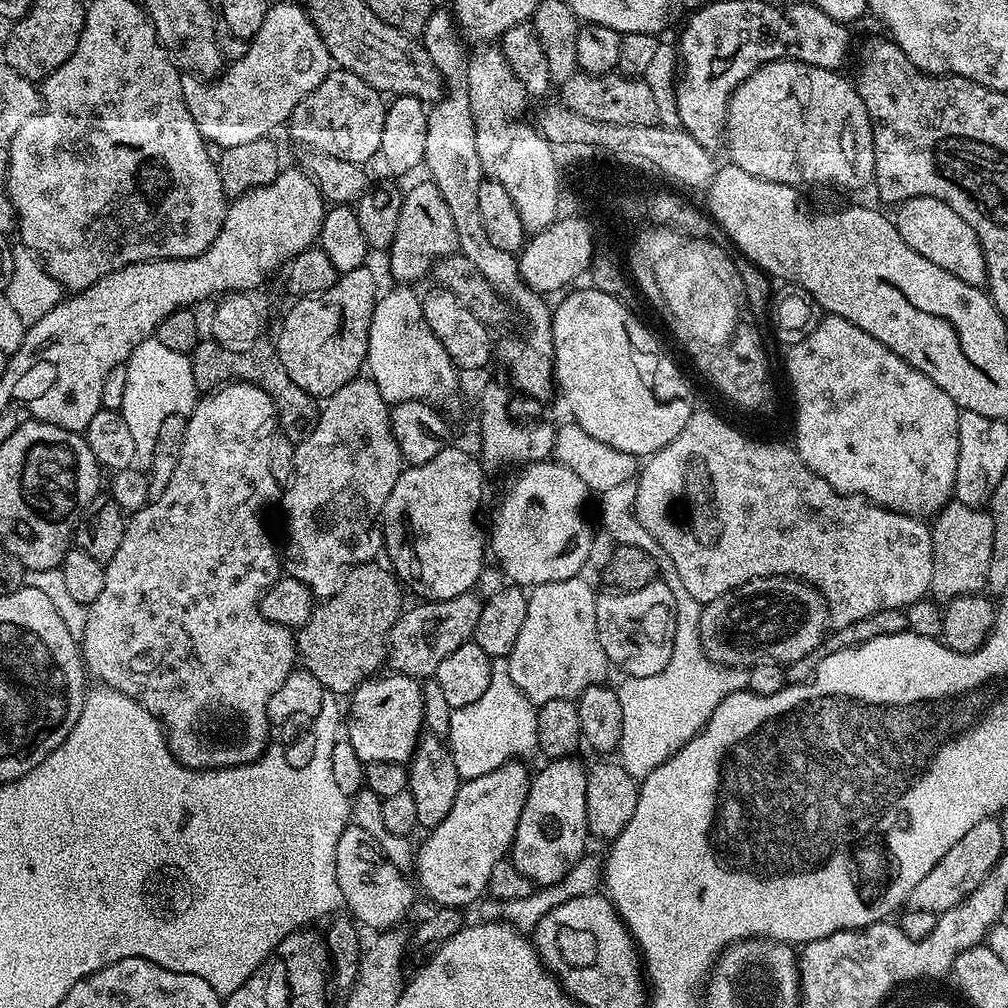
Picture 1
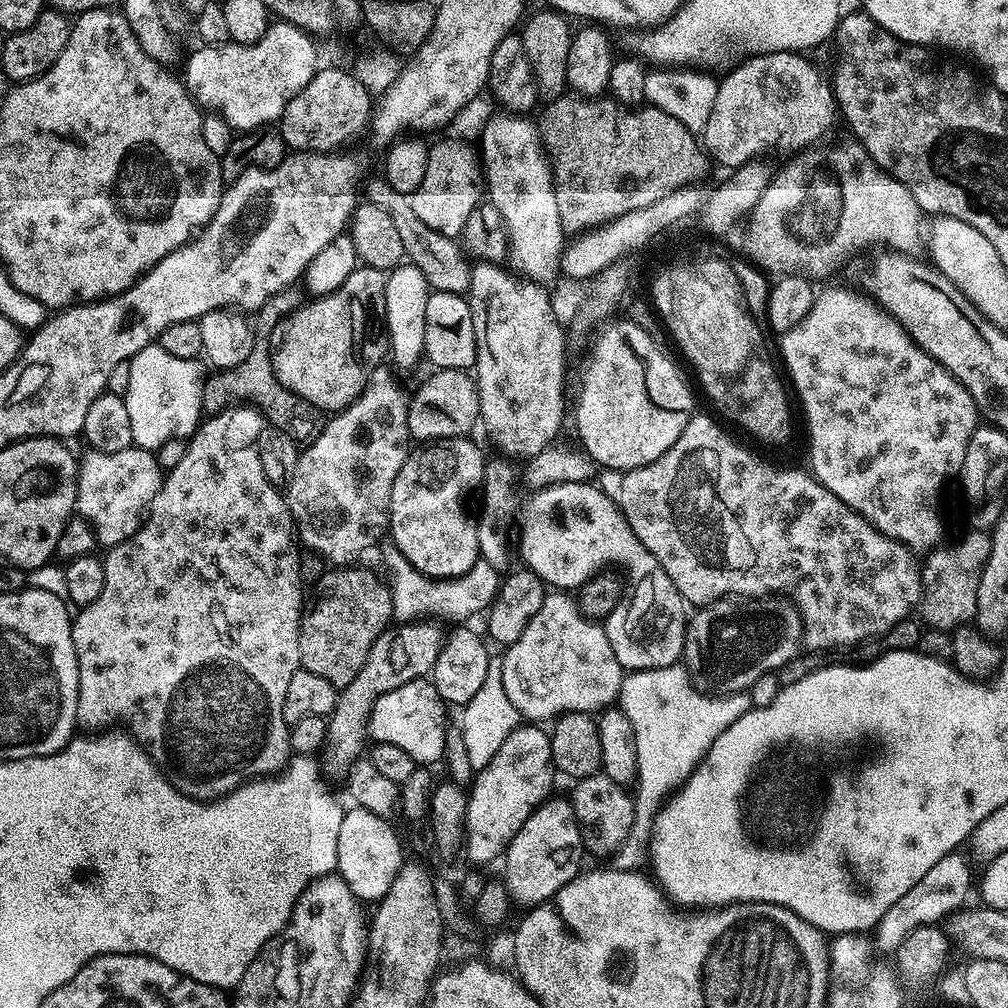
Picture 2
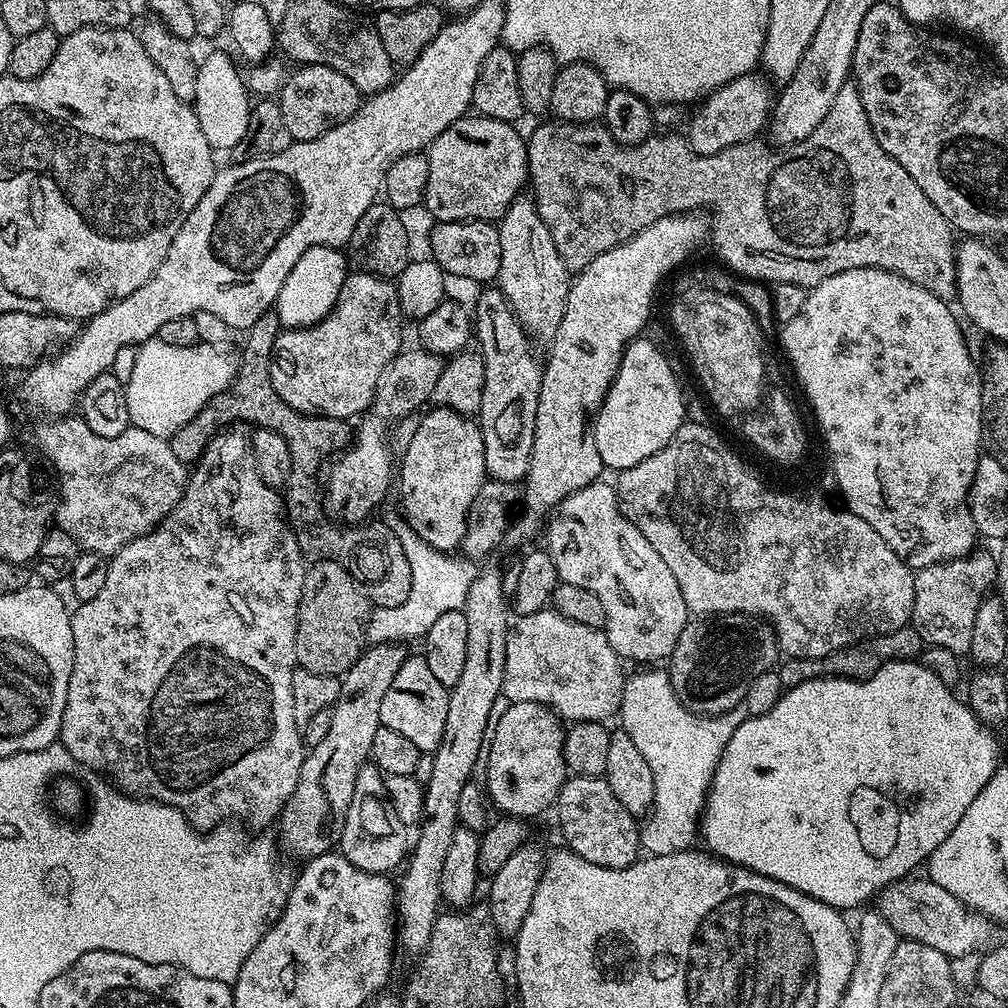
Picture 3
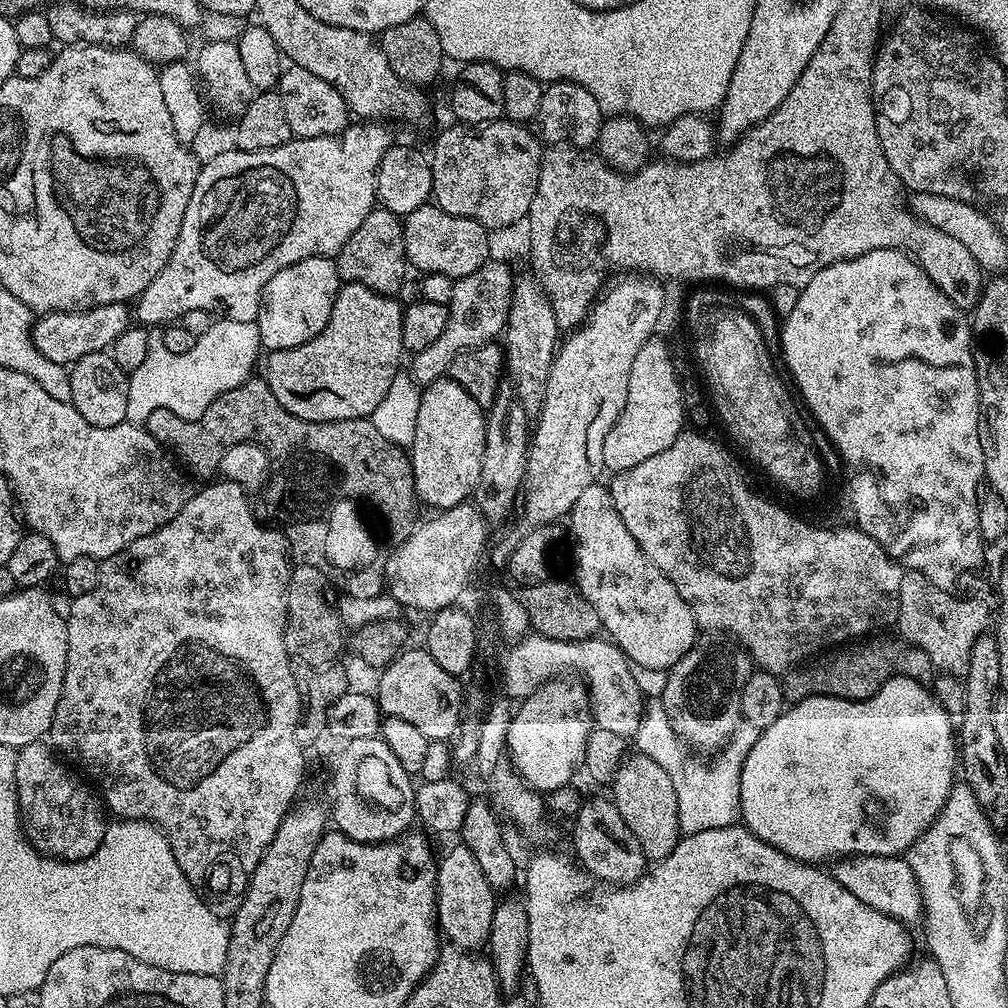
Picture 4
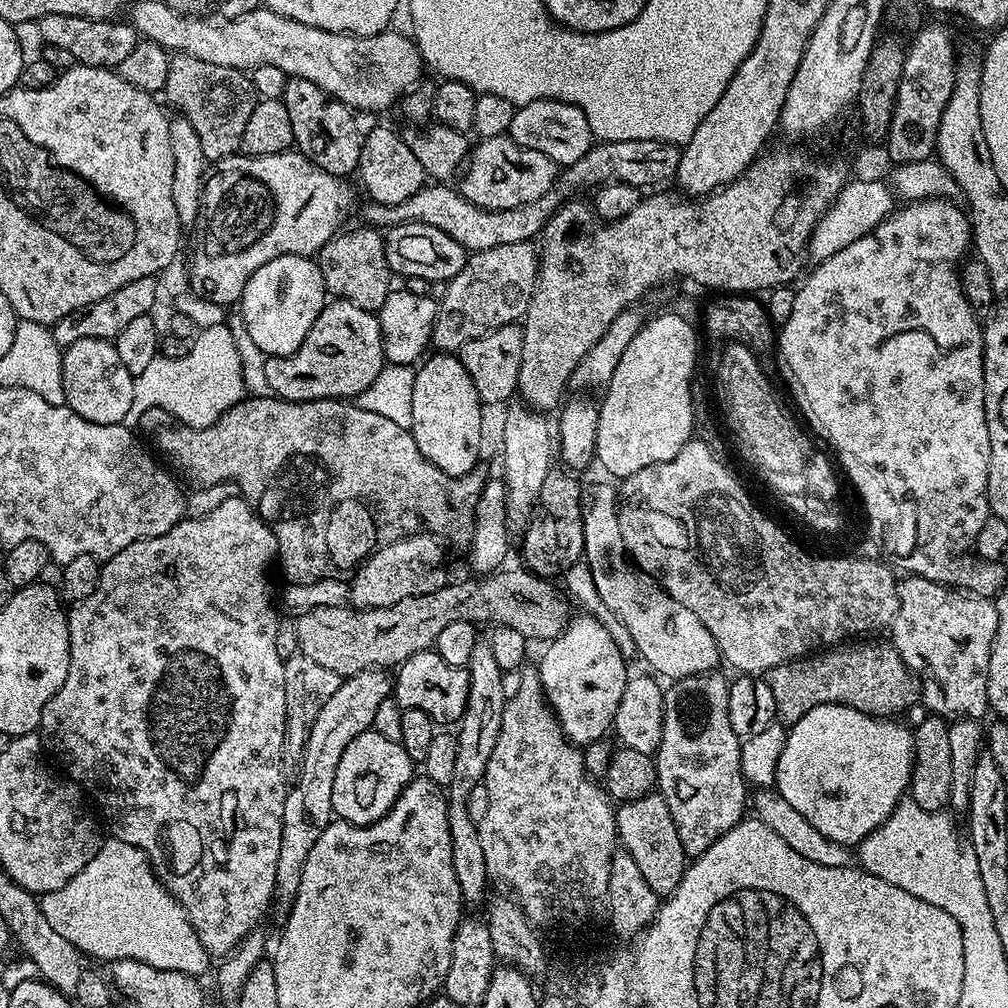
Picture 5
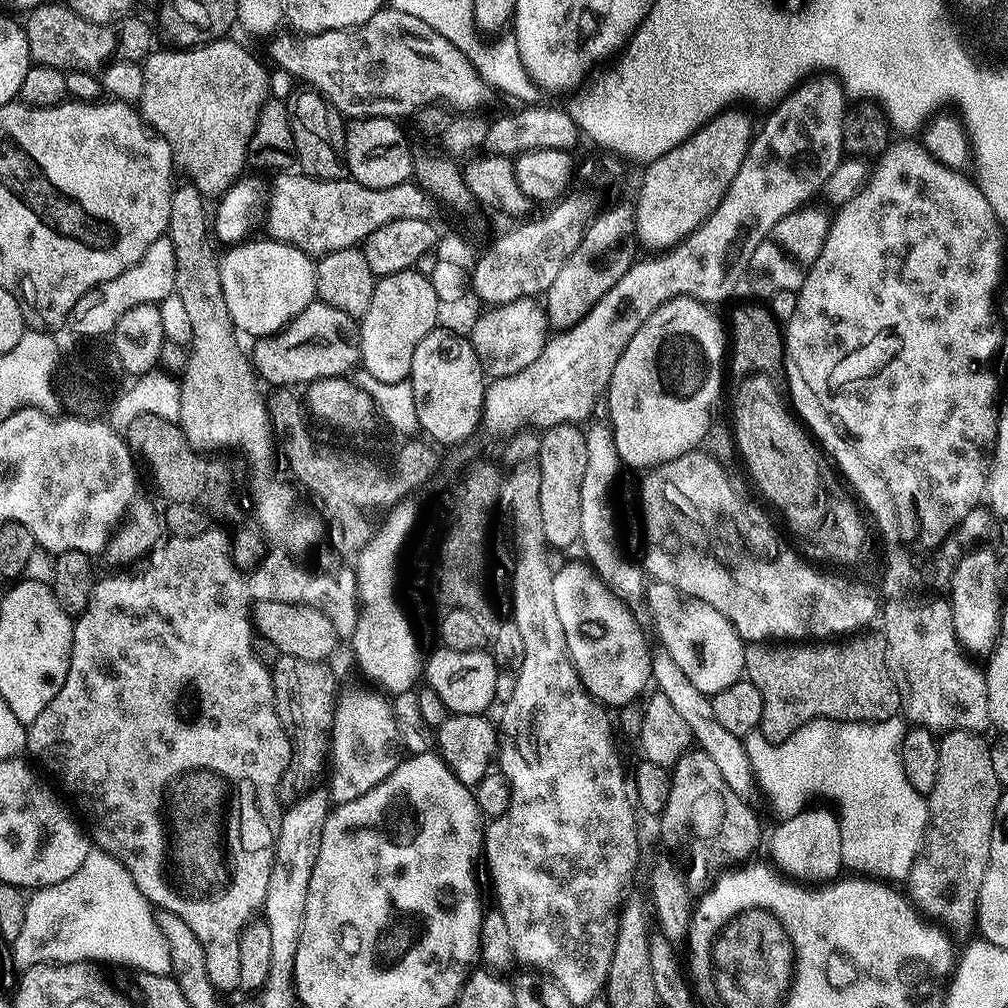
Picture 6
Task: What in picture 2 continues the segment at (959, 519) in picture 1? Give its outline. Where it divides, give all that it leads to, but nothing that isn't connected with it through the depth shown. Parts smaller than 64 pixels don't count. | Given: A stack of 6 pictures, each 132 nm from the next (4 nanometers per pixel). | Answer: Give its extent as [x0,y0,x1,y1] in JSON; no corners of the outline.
[918,530,991,630]

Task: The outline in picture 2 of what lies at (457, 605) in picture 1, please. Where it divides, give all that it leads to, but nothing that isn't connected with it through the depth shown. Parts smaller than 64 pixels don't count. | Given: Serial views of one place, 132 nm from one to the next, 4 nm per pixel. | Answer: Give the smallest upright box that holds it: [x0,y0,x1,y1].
[322,622,442,766]

